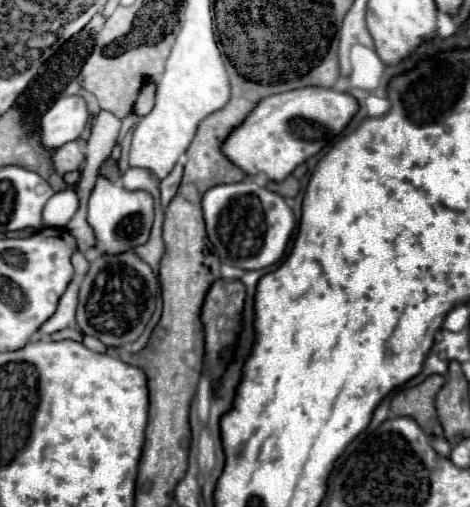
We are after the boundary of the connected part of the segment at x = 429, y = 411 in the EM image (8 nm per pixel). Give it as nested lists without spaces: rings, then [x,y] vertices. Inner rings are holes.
[[[430,375],[420,385],[412,387],[412,389],[398,391],[390,403],[392,413],[396,417],[402,417],[402,415],[412,417],[428,435],[442,437],[442,427],[438,423],[436,407],[434,407],[436,393],[440,391],[442,385],[444,385],[442,375]]]

